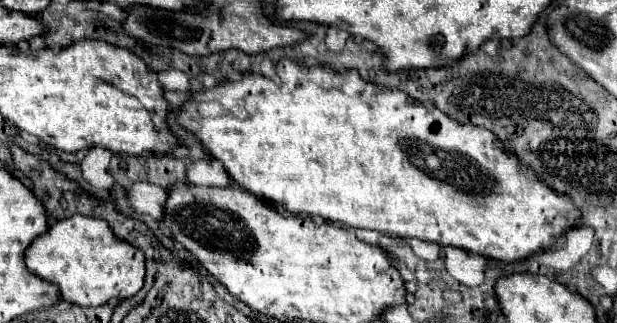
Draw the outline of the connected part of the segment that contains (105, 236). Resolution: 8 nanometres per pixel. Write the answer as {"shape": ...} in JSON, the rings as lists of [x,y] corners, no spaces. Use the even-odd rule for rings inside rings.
{"shape":[[[70,216],[50,226],[26,250],[26,268],[38,278],[60,288],[60,298],[82,306],[116,304],[134,296],[144,284],[144,254],[114,236],[104,220],[90,216]]]}

